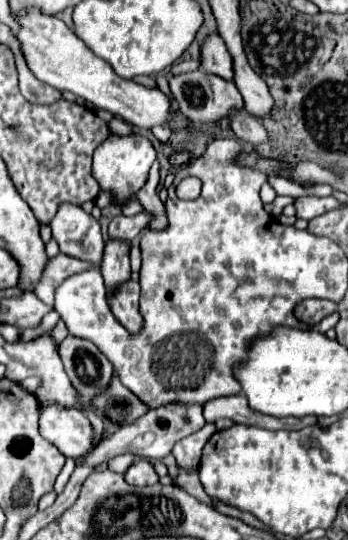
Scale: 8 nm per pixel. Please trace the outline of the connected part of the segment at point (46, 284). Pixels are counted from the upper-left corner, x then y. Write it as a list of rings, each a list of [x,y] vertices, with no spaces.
[[[60,253],[60,255],[56,255],[54,259],[48,261],[48,267],[44,269],[44,275],[42,275],[40,283],[36,285],[34,293],[38,295],[40,301],[44,301],[44,303],[48,303],[48,305],[52,307],[52,305],[54,305],[54,291],[56,291],[56,287],[58,287],[64,279],[68,279],[68,277],[72,277],[72,275],[76,275],[76,273],[90,271],[90,269],[94,269],[92,263]]]

